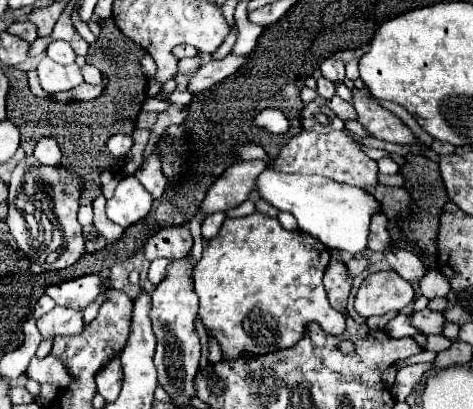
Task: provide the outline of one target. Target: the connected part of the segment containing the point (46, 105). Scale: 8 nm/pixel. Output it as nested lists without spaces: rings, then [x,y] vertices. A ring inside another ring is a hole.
[[[106,19],[106,25],[102,27],[98,41],[94,47],[90,47],[86,59],[90,65],[102,69],[108,73],[110,83],[104,89],[104,93],[94,101],[68,101],[58,103],[50,99],[40,99],[30,93],[26,73],[20,69],[10,69],[6,75],[10,79],[6,109],[8,119],[18,125],[22,137],[20,145],[26,153],[32,153],[38,139],[42,137],[54,137],[58,139],[58,145],[62,147],[62,167],[68,167],[76,175],[98,175],[104,169],[114,169],[116,161],[116,173],[122,171],[124,161],[110,155],[106,141],[116,133],[132,133],[136,125],[136,117],[140,113],[140,107],[146,99],[146,87],[148,79],[140,71],[140,59],[146,51],[132,43],[128,37],[124,37],[118,27],[114,25],[114,19]]]

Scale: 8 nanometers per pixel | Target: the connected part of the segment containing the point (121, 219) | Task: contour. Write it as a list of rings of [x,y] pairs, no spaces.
[[[134,177],[122,179],[114,191],[114,197],[106,203],[106,215],[120,227],[130,227],[144,219],[152,207],[150,193]]]

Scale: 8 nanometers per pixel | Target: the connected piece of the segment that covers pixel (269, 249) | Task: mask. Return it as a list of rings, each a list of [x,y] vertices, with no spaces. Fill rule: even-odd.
[[[252,213],[252,215],[246,215],[246,217],[240,217],[240,219],[226,219],[224,225],[220,227],[218,235],[212,237],[210,241],[206,241],[206,247],[204,247],[204,255],[202,259],[198,261],[198,267],[194,269],[194,293],[198,295],[200,299],[200,311],[198,311],[198,317],[204,321],[206,325],[206,331],[210,335],[214,335],[218,341],[220,341],[220,347],[222,347],[222,353],[224,353],[224,359],[236,359],[240,353],[250,353],[250,355],[264,355],[268,351],[276,351],[276,349],[286,349],[286,347],[292,347],[296,345],[296,341],[302,337],[304,333],[304,327],[308,321],[316,321],[328,335],[342,335],[344,331],[344,315],[334,311],[328,303],[328,297],[326,297],[326,291],[324,291],[324,285],[322,285],[322,275],[328,267],[328,261],[330,261],[330,249],[324,247],[318,239],[314,239],[312,235],[306,235],[304,231],[286,231],[280,227],[278,219],[272,219],[268,215],[262,215],[262,213]]]

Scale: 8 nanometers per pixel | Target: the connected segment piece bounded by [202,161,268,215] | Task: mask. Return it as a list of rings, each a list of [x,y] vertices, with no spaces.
[[[242,161],[230,165],[208,189],[206,199],[202,203],[202,211],[228,211],[242,201],[248,199],[250,191],[254,189],[254,179],[268,167],[266,161]]]

